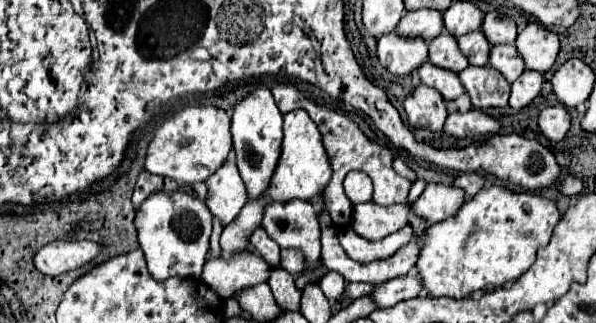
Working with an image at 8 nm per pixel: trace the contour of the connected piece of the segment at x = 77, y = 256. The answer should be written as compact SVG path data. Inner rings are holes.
M52 241L40 247L34 255L34 265L40 273L56 277L90 263L100 251L102 245L92 241Z

